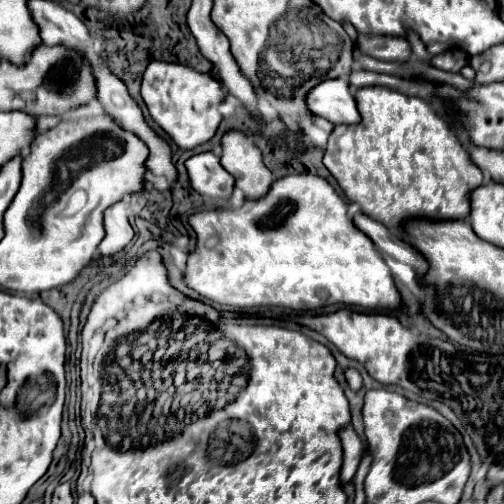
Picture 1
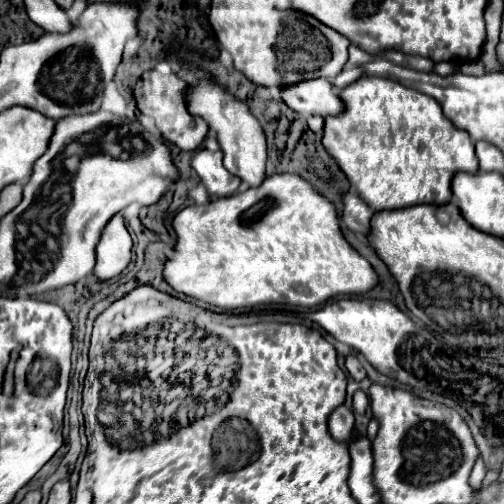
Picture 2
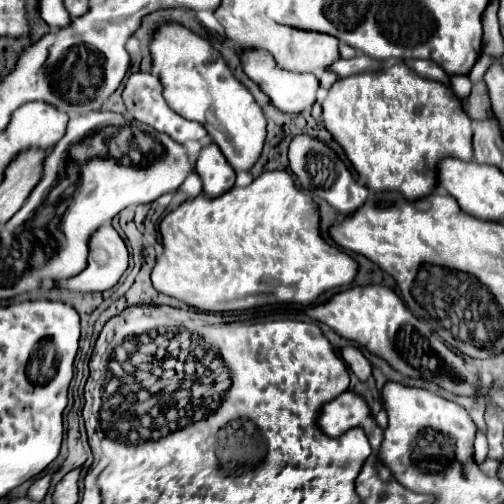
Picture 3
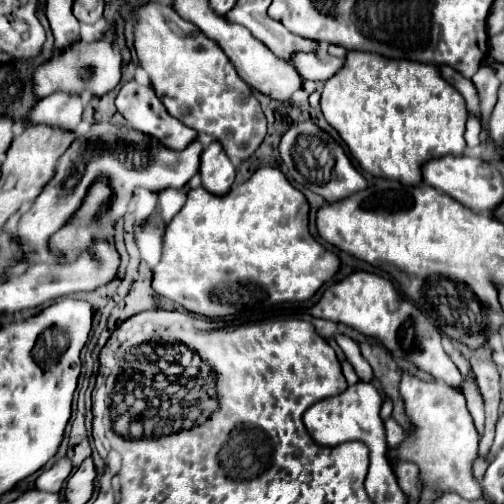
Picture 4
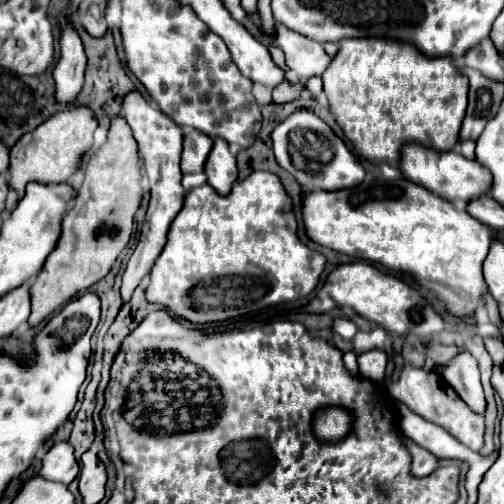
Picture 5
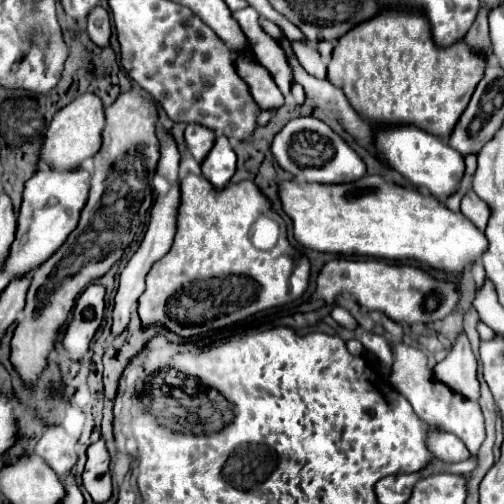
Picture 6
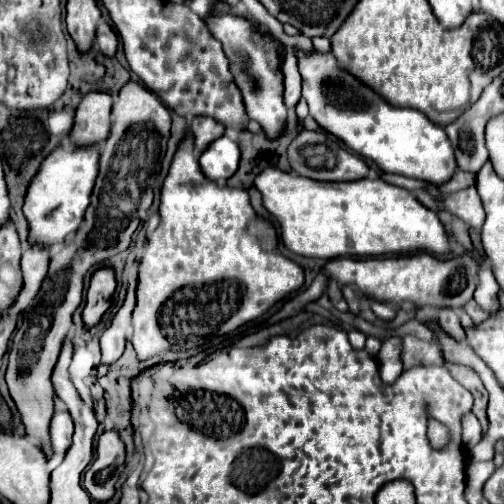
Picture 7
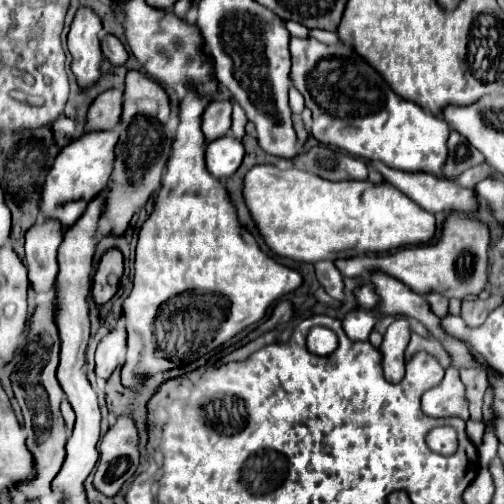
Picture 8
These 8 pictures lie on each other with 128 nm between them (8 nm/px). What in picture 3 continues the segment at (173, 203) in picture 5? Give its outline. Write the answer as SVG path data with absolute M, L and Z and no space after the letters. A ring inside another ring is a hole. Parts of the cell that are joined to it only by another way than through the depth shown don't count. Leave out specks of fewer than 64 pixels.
M144 72L132 74L132 76L128 78L128 82L126 82L126 88L124 88L124 92L122 92L122 98L124 98L124 104L126 104L128 112L130 112L136 120L140 120L140 122L152 126L152 128L158 130L158 132L168 134L168 136L170 136L172 140L176 140L178 144L184 144L184 142L188 142L188 140L200 140L200 138L206 136L206 130L204 130L200 124L188 122L186 118L178 116L176 112L172 112L172 110L168 108L164 96L162 96L160 78L158 78L156 74L144 74Z

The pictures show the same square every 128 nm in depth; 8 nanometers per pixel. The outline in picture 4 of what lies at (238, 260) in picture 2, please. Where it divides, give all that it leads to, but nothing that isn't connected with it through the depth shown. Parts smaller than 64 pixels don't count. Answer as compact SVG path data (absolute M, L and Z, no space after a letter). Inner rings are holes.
M258 168L250 180L234 186L224 196L214 196L204 188L188 192L188 200L182 210L166 226L162 260L154 270L152 288L156 294L170 298L188 312L202 316L226 316L240 312L240 308L262 302L306 302L310 300L328 280L340 272L340 258L316 242L308 230L308 200L296 190L278 168Z

